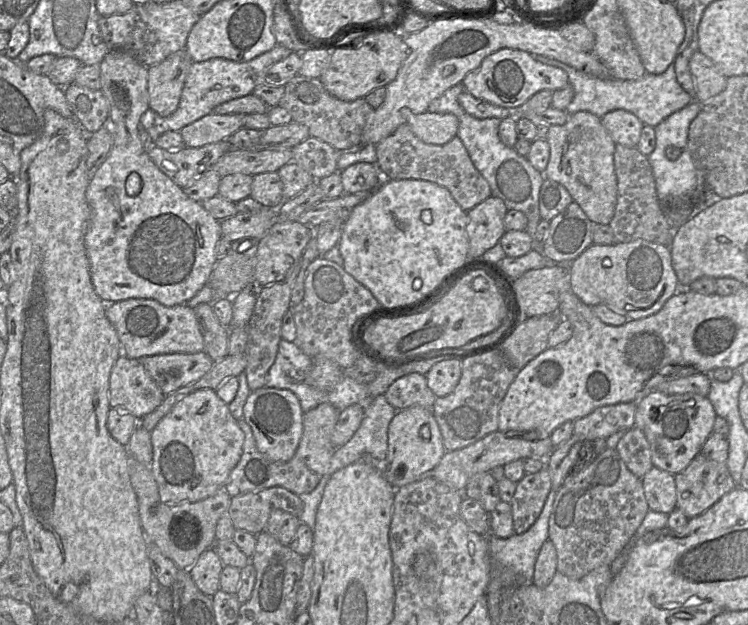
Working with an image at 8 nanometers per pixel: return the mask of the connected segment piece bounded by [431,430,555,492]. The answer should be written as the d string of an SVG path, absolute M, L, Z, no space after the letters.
M498 430L464 448L446 451L440 462L431 470L431 476L449 487L463 492L469 479L477 473L488 472L495 466L504 466L518 459L547 459L554 448L550 437L540 440L534 431L520 436L507 436Z

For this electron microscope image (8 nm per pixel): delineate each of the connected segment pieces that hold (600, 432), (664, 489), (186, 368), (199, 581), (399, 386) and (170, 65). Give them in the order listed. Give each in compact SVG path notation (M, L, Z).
M626 402L602 406L573 422L574 435L586 440L607 439L620 430L635 426L636 403Z
M653 466L642 478L642 484L651 510L670 514L676 509L677 493L673 474Z
M205 351L157 354L138 360L165 395L199 380L214 364Z
M213 547L203 551L189 568L189 573L198 589L207 596L214 596L220 589L223 563Z
M410 373L395 380L384 393L386 400L396 410L414 405L432 409L436 395L429 388L426 376Z
M186 49L148 67L149 108L162 117L177 109L186 76L193 63Z

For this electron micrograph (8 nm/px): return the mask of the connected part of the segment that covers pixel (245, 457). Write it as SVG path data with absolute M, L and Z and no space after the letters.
M321 403L303 413L303 432L294 456L286 462L272 461L257 448L253 431L244 418L238 421L245 438L242 455L232 469L226 482L227 492L231 497L248 492L258 492L274 486L280 486L298 496L310 493L327 472L330 460L335 453L331 443L331 434L339 418L340 411L330 403Z

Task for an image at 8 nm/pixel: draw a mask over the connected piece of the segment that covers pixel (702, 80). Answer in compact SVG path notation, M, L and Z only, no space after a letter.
M696 51L690 58L689 68L696 87L694 100L704 103L725 89L727 77L700 51Z

